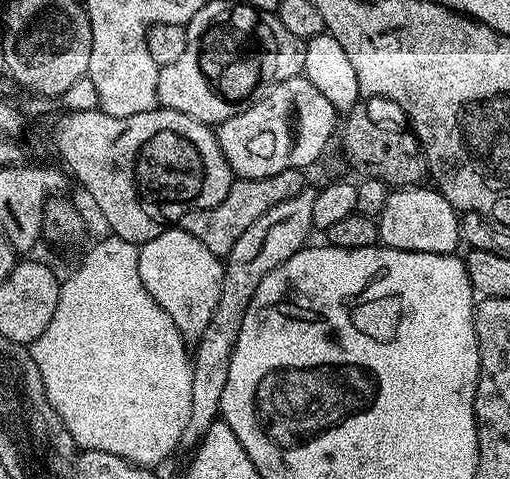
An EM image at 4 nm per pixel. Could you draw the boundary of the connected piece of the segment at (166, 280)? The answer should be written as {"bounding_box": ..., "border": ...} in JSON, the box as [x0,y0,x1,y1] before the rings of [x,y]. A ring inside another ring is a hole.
{"bounding_box":[137,226,225,341],"border":[[[179,226],[168,228],[159,238],[151,238],[140,245],[137,253],[139,278],[143,278],[147,294],[167,310],[171,322],[175,322],[186,341],[200,340],[203,330],[207,330],[207,322],[211,322],[211,314],[215,314],[215,306],[219,306],[219,290],[225,273],[222,257],[211,254],[199,238],[187,234]]]}

